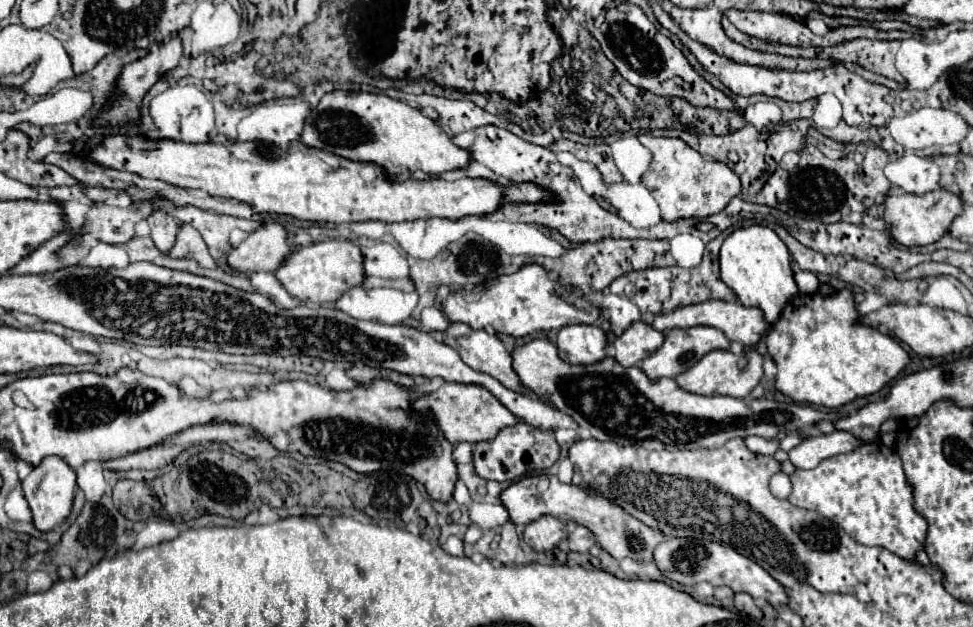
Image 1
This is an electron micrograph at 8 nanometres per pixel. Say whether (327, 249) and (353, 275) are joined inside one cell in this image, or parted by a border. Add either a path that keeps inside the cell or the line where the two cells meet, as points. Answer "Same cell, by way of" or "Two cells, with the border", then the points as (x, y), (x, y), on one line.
Same cell, by way of (338, 263)

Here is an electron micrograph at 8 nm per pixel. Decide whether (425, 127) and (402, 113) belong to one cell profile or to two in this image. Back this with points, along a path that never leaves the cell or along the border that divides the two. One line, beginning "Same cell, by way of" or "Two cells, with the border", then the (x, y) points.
Same cell, by way of (414, 117)

